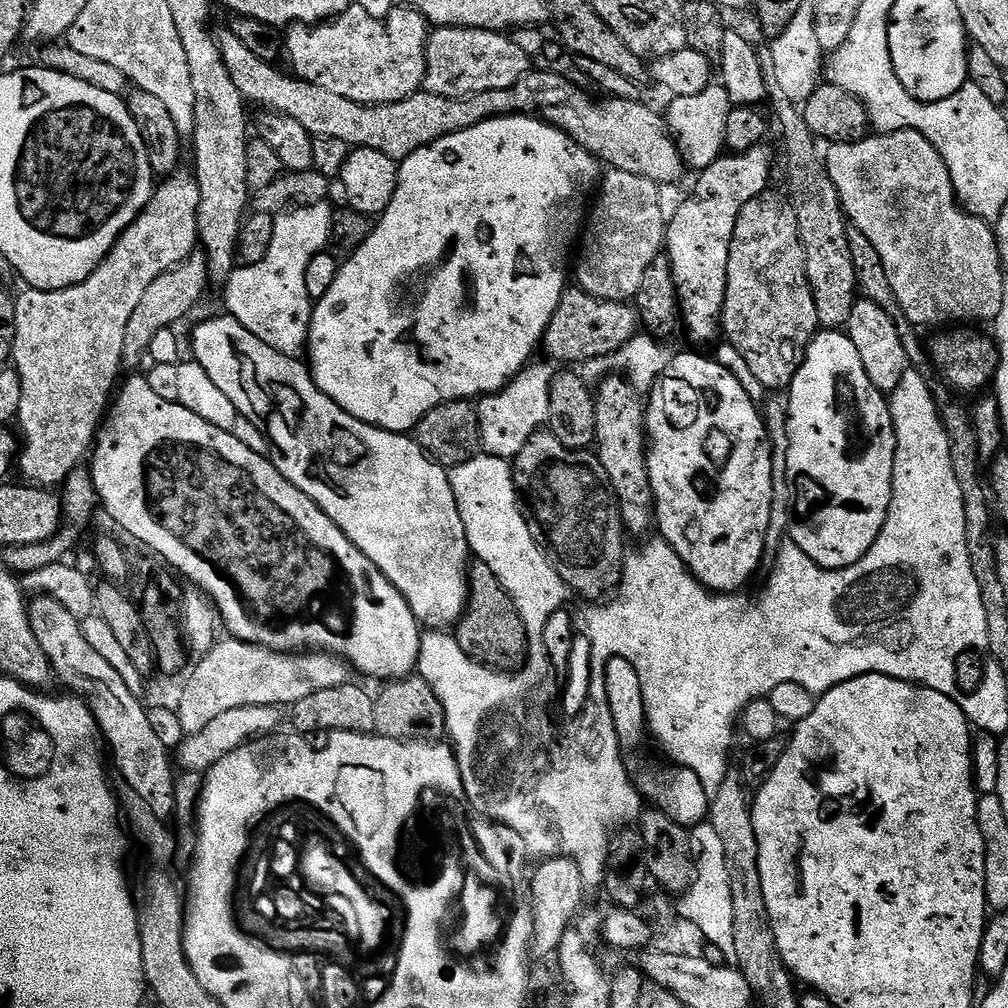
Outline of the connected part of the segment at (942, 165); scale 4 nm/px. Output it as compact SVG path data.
M909 128L897 132L869 134L858 142L831 145L826 152L826 163L830 178L840 195L840 205L844 208L845 217L850 221L851 227L862 230L862 234L866 234L866 238L870 241L870 246L874 246L874 250L878 250L878 258L882 258L882 266L886 266L886 278L890 278L890 287L894 289L894 298L898 298L901 313L911 324L917 326L948 324L951 320L989 320L992 322L1003 313L1000 311L1004 308L1005 265L1001 261L1000 251L996 245L996 233L993 225L987 220L973 216L956 199L956 191L950 182L950 172L946 162L942 162L942 154L938 154L938 150L934 150L934 146L925 136Z

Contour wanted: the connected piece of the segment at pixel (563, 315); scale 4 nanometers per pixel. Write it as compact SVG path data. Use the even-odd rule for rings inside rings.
M568 286L564 289L558 310L554 310L554 318L550 318L548 328L544 331L542 352L544 348L548 355L545 357L553 361L565 360L568 363L565 365L581 366L587 360L609 355L626 346L637 336L640 327L640 316L631 303L599 300L586 294L578 286Z

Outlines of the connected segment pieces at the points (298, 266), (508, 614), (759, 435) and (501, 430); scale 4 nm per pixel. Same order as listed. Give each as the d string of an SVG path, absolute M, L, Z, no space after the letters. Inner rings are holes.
M325 202L305 208L292 208L277 215L274 242L270 242L266 258L254 266L233 268L232 277L222 288L224 304L228 307L225 308L227 315L242 322L250 334L262 338L262 342L266 342L266 346L275 352L293 358L305 351L308 342L314 301L306 290L306 266L310 266L310 258L328 247L334 211L333 205L330 205Z
M479 562L471 565L468 607L455 625L454 638L471 660L493 670L511 669L511 664L525 655L528 635L524 623L508 597L508 591L500 585L498 578L494 578L490 566Z
M684 352L673 355L666 370L656 380L646 400L646 459L650 486L652 487L652 502L654 505L654 524L662 539L678 554L678 558L688 567L688 571L696 577L698 583L704 585L709 592L717 594L736 594L755 572L761 571L763 548L766 542L766 530L770 525L772 500L771 464L772 445L768 432L764 428L764 417L758 404L746 396L745 390L738 384L731 371L724 369L715 358L707 360L696 352Z
M552 362L536 363L529 363L501 392L493 392L479 401L476 413L480 423L480 448L487 455L511 461L535 432L549 423L550 386L558 368Z

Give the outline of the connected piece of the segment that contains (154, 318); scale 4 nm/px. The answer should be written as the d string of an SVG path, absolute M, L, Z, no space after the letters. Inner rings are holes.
M200 254L189 256L166 274L154 278L154 283L147 288L146 294L142 294L142 299L126 326L126 338L122 341L123 367L132 368L140 359L145 359L150 342L154 342L154 334L158 334L158 330L176 326L176 323L199 302L207 288L210 288L208 263Z

